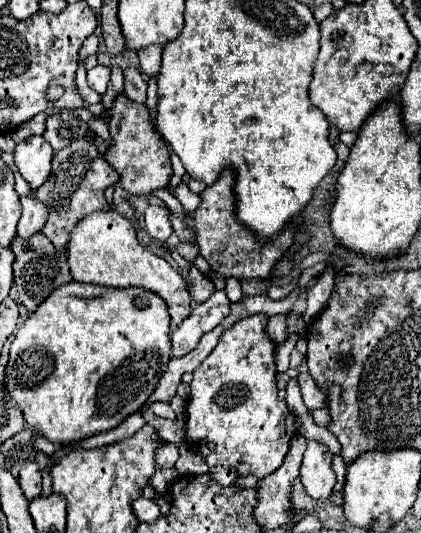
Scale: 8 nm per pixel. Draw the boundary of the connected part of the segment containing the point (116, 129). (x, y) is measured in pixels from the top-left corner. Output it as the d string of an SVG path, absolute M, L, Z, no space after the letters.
M119 94L117 102L113 102L113 106L109 110L109 132L115 140L115 144L109 146L107 160L121 174L119 184L127 192L149 194L151 190L169 186L169 180L173 176L169 148L165 144L165 140L155 134L145 104L137 104L133 100L129 100L125 94Z

